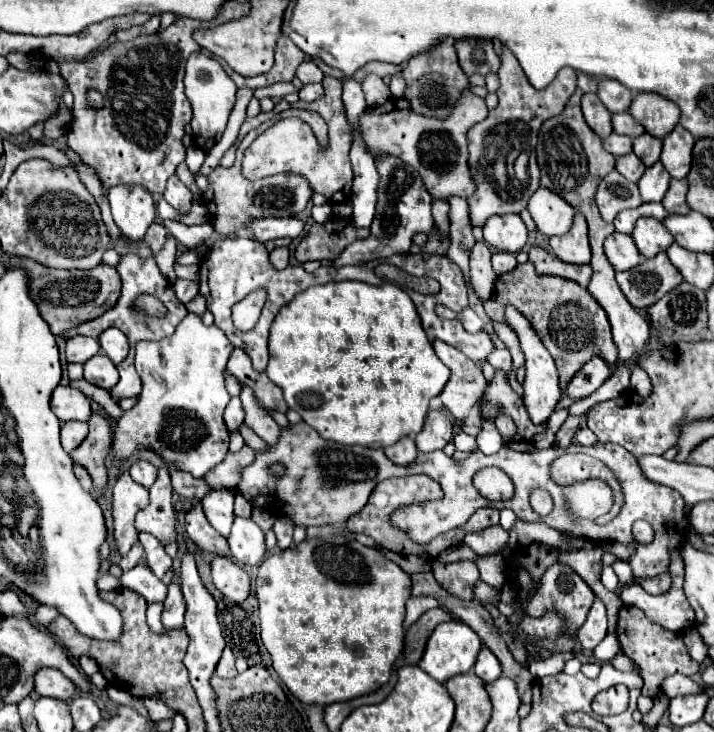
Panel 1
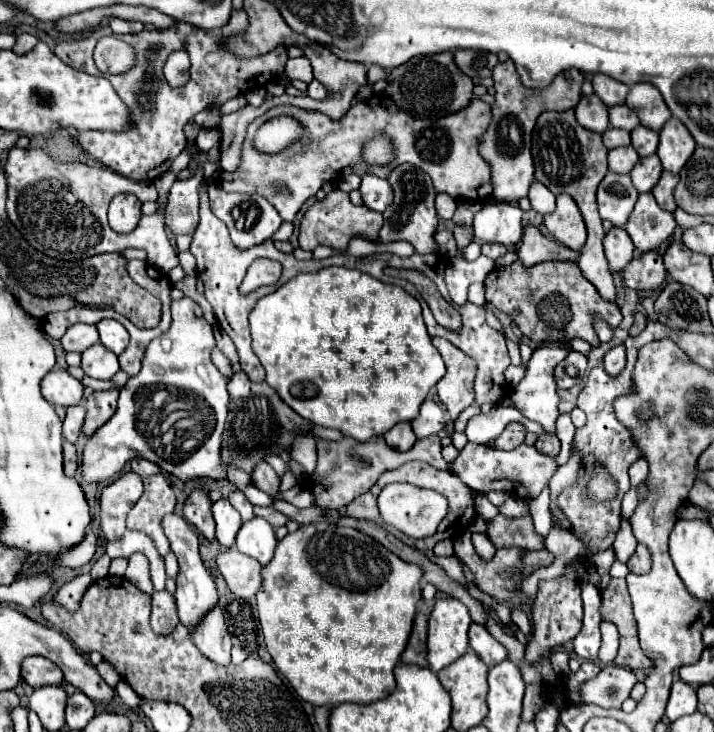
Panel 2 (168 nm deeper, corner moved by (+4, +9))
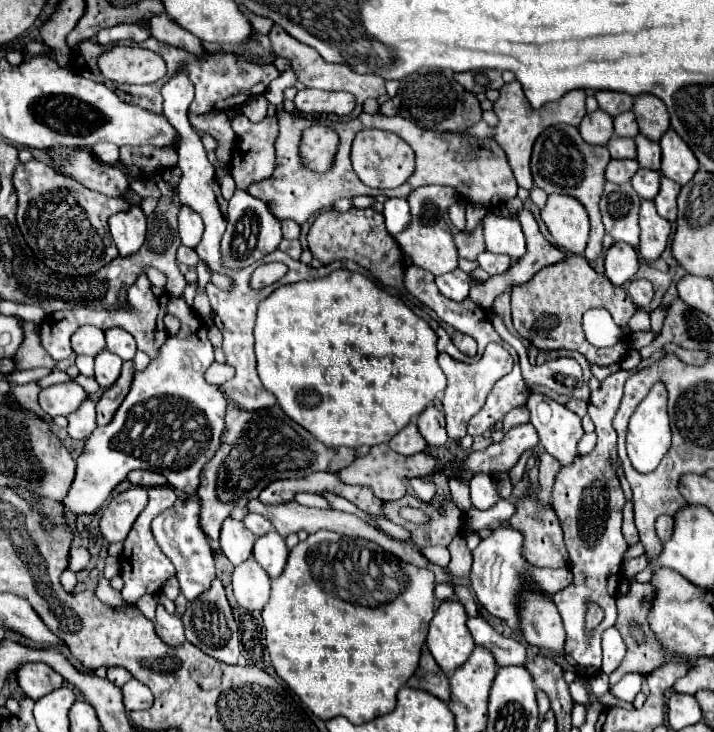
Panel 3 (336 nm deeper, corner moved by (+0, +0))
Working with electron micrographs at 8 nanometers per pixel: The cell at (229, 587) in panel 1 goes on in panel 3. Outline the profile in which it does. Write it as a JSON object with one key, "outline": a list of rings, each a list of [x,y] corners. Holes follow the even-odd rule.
{"outline":[[[246,560],[232,574],[234,596],[246,610],[262,610],[270,598],[270,576],[256,560]]]}

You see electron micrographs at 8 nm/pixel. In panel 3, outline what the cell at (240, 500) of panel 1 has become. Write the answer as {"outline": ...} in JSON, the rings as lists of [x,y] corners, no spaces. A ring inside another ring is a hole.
{"outline":[[[248,514],[248,516],[244,518],[244,524],[246,524],[246,528],[248,528],[250,532],[254,532],[256,536],[262,536],[262,534],[266,534],[266,532],[272,530],[272,524],[270,524],[264,516],[260,516],[260,514]]]}

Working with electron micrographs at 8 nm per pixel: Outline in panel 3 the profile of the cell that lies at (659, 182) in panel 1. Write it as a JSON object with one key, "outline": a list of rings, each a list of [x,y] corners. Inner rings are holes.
{"outline":[[[640,168],[632,176],[630,182],[632,182],[634,190],[640,194],[640,198],[652,200],[658,194],[658,188],[660,188],[660,174],[654,172],[654,170],[648,170],[648,168]]]}

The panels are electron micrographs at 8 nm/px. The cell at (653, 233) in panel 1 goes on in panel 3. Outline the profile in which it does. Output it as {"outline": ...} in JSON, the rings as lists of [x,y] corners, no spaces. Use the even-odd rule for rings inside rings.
{"outline":[[[642,200],[640,228],[642,228],[642,234],[640,234],[640,248],[638,250],[646,262],[656,260],[668,244],[670,222],[656,212],[656,206],[652,200]]]}

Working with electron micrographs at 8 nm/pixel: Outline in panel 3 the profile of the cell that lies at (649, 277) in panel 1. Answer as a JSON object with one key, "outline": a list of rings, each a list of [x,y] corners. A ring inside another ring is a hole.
{"outline":[[[632,280],[628,284],[628,296],[632,298],[632,302],[638,306],[638,308],[648,308],[652,296],[654,296],[654,290],[652,290],[652,284],[648,280]]]}

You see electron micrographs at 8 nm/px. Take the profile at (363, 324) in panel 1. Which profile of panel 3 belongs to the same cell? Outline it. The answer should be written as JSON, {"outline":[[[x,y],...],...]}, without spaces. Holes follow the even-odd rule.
{"outline":[[[340,268],[318,280],[280,286],[258,304],[254,338],[258,376],[264,388],[276,396],[286,416],[328,448],[358,448],[390,442],[428,402],[436,396],[442,398],[446,388],[446,376],[436,360],[434,330],[400,298],[388,294],[358,272]]]}

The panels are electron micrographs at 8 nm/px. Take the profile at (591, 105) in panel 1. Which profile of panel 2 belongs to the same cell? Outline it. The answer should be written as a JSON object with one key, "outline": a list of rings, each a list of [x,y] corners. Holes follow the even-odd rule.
{"outline":[[[594,93],[580,97],[580,103],[576,105],[576,119],[582,127],[596,133],[604,133],[610,127],[608,107]]]}

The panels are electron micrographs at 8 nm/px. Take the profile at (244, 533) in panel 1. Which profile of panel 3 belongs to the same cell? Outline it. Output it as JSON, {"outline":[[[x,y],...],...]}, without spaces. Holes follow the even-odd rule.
{"outline":[[[274,530],[260,536],[254,544],[254,558],[268,572],[270,578],[278,578],[288,558],[288,548],[286,548],[284,538],[278,536],[278,532]]]}

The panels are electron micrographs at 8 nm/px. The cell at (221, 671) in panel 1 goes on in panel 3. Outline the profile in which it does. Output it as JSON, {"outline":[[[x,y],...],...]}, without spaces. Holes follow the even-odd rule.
{"outline":[[[216,576],[216,580],[212,580],[212,586],[204,592],[204,596],[200,596],[198,600],[188,602],[188,608],[182,614],[182,622],[184,622],[184,628],[186,628],[186,640],[188,642],[192,642],[204,654],[208,654],[208,656],[212,656],[212,658],[216,658],[220,662],[236,664],[238,654],[240,654],[238,626],[234,622],[232,608],[228,604],[224,586],[222,586],[218,576]]]}

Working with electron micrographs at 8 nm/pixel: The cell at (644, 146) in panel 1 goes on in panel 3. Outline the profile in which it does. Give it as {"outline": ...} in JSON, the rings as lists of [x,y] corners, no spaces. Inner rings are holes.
{"outline":[[[638,134],[636,146],[638,146],[638,164],[642,168],[652,168],[652,170],[660,172],[660,144]]]}

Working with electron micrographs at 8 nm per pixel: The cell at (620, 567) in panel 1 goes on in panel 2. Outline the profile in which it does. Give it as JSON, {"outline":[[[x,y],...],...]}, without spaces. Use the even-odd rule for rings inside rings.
{"outline":[[[622,519],[622,525],[620,525],[620,531],[616,533],[616,541],[612,545],[614,549],[614,555],[620,563],[626,563],[630,559],[630,555],[634,555],[634,547],[636,547],[636,539],[632,535],[632,529],[630,529],[630,523],[628,519]]]}

